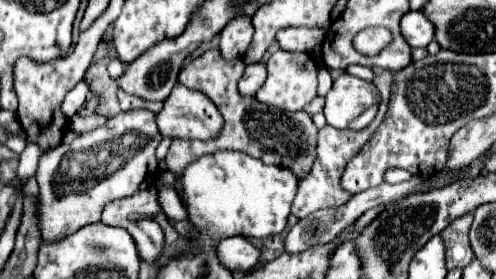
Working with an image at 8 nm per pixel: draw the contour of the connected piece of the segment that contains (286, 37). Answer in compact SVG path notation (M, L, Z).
M286 28L276 34L276 40L280 48L284 50L296 50L296 52L312 52L312 48L319 46L326 33L319 28Z

